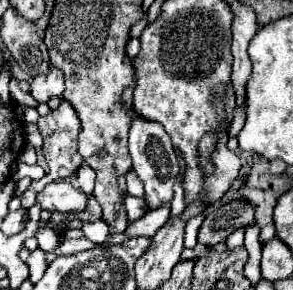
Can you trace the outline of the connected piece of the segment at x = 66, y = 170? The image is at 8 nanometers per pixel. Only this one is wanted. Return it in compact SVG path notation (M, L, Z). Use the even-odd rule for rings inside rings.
M61 100L59 108L57 110L51 110L47 116L41 116L39 122L39 132L43 136L43 154L45 154L45 160L49 164L49 174L43 176L41 180L37 182L32 181L29 188L19 196L21 206L25 209L31 208L36 203L36 195L40 192L49 182L53 180L63 180L63 178L69 178L73 176L73 172L79 168L81 164L81 154L77 152L77 134L79 134L79 122L77 122L77 114L75 110L71 108L69 102Z

